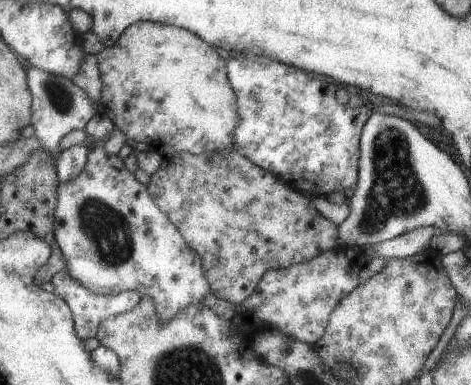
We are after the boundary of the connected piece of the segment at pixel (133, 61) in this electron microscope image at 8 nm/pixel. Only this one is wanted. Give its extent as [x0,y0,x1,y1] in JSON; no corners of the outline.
[95,22,238,156]

